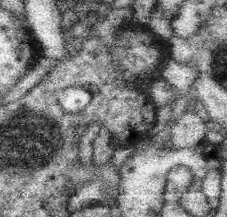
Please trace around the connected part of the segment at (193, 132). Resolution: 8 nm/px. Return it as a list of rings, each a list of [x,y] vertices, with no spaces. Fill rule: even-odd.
[[[187,107],[185,112],[175,119],[170,128],[171,143],[174,149],[183,149],[183,147],[197,147],[205,143],[207,135],[205,121]]]

